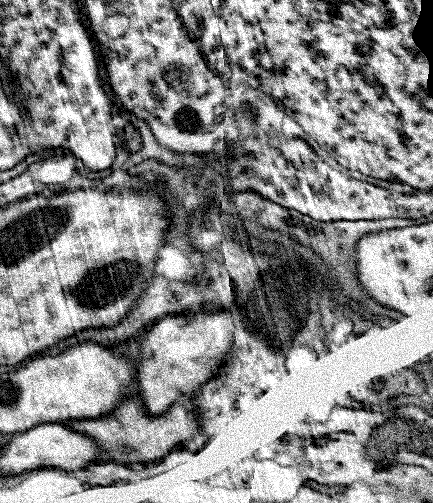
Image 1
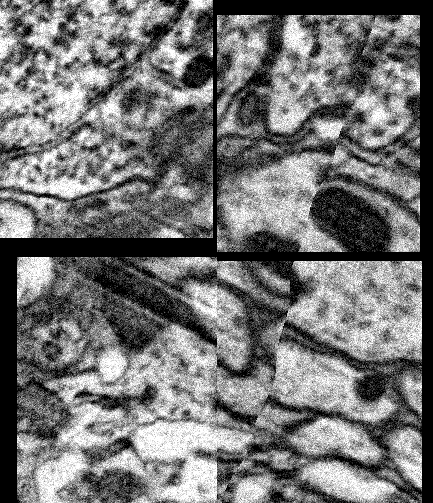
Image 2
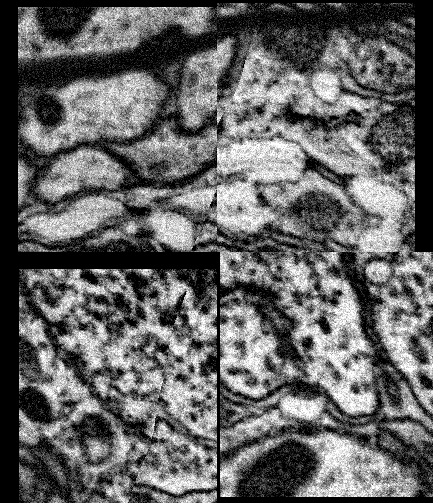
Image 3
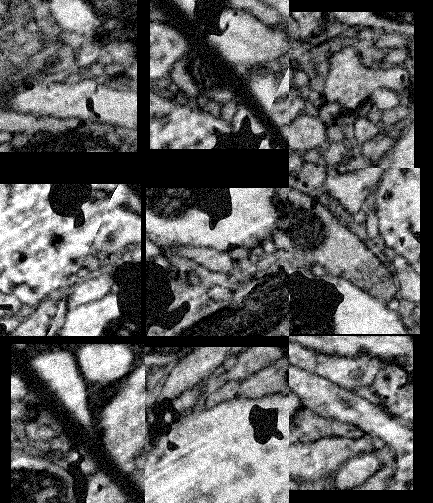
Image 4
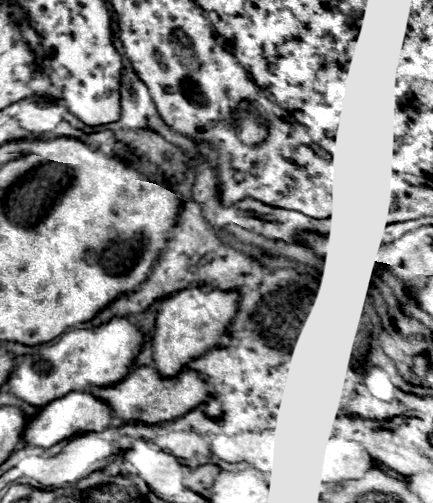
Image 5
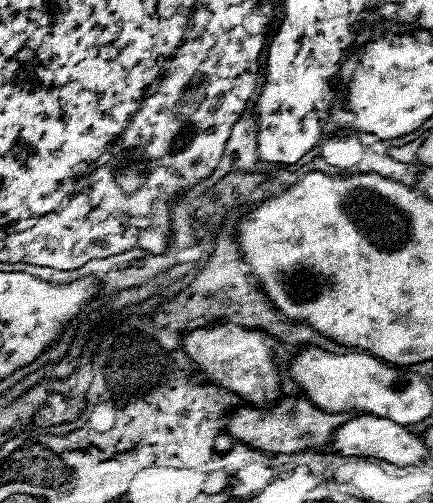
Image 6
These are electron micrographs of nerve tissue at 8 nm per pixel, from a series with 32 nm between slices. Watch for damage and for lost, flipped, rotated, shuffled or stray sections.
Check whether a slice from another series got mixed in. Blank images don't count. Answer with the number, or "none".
4

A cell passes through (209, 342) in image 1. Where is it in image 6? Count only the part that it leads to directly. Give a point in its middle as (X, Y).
(233, 358)

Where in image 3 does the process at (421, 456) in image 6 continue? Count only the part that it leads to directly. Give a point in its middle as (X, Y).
(88, 169)

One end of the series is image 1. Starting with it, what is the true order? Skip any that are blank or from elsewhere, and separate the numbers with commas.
1, 2, 3, 5, 6

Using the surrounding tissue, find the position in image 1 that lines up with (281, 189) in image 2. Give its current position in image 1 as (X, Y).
(102, 222)

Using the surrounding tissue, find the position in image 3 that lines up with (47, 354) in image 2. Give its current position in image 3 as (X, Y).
(392, 74)

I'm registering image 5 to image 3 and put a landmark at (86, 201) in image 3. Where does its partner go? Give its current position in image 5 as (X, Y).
(78, 444)

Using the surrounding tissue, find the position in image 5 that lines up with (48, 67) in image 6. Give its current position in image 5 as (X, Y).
(331, 15)

